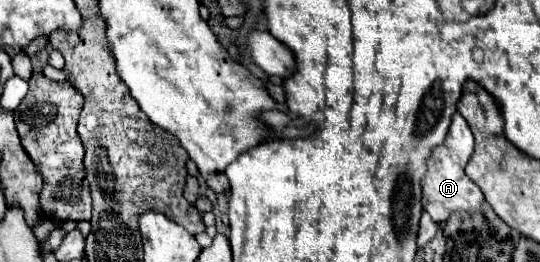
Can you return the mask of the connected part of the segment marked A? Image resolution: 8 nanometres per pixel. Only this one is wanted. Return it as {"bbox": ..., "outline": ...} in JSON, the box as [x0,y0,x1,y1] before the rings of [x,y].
{"bbox":[421,112,485,222],"outline":[[[455,112],[449,134],[447,134],[445,142],[439,148],[435,148],[433,160],[429,160],[429,164],[427,164],[429,170],[427,170],[425,178],[421,180],[423,200],[425,200],[423,208],[431,214],[431,218],[435,222],[447,222],[451,212],[455,212],[455,210],[465,210],[465,212],[473,214],[483,208],[485,196],[479,192],[477,184],[465,174],[465,166],[467,166],[471,154],[473,154],[473,132],[471,132],[469,124],[465,122],[465,118],[459,112]]]}

